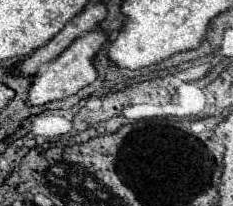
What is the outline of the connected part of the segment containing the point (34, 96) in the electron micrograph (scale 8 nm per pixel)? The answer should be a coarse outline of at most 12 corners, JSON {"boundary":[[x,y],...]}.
{"boundary":[[106,34],[76,38],[34,78],[26,104],[76,94],[98,78]]}

